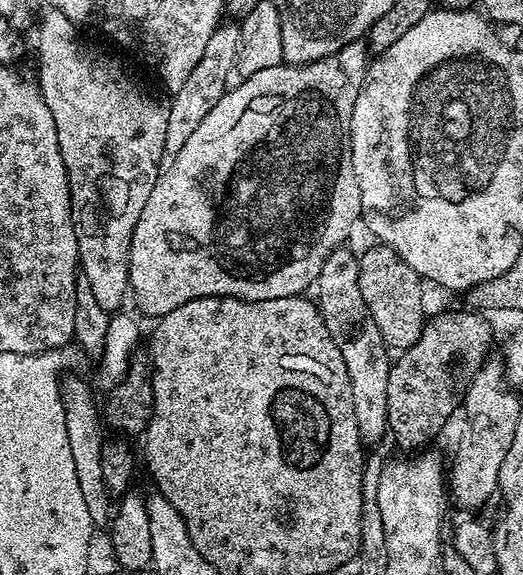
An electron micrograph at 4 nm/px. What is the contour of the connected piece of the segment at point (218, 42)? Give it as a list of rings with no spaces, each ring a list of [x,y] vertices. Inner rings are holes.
[[[224,21],[217,27],[216,32],[206,41],[206,49],[202,49],[202,57],[198,65],[190,72],[190,77],[182,81],[182,89],[178,89],[172,96],[172,103],[167,104],[168,120],[166,121],[166,145],[165,152],[174,153],[182,149],[186,137],[194,133],[202,117],[218,105],[226,90],[226,73],[230,71],[230,65],[234,65],[236,51],[240,47],[240,24],[236,21]],[[232,22],[232,23],[228,23]]]

